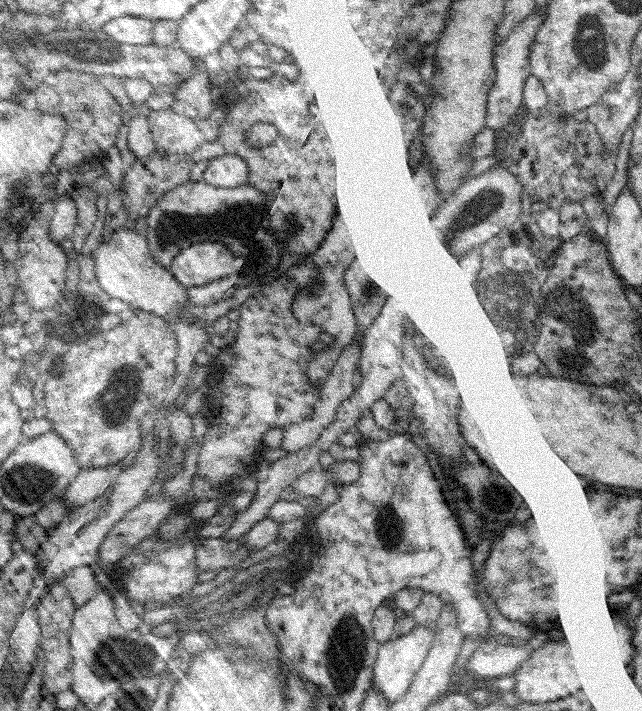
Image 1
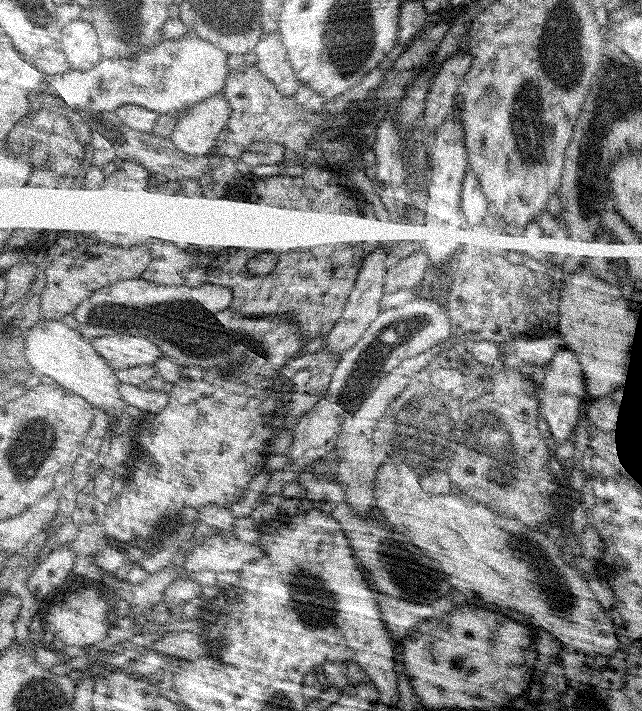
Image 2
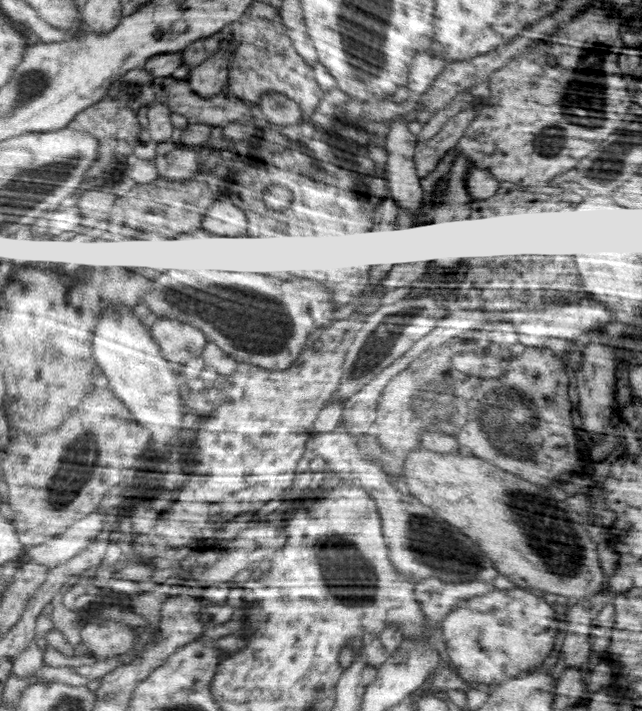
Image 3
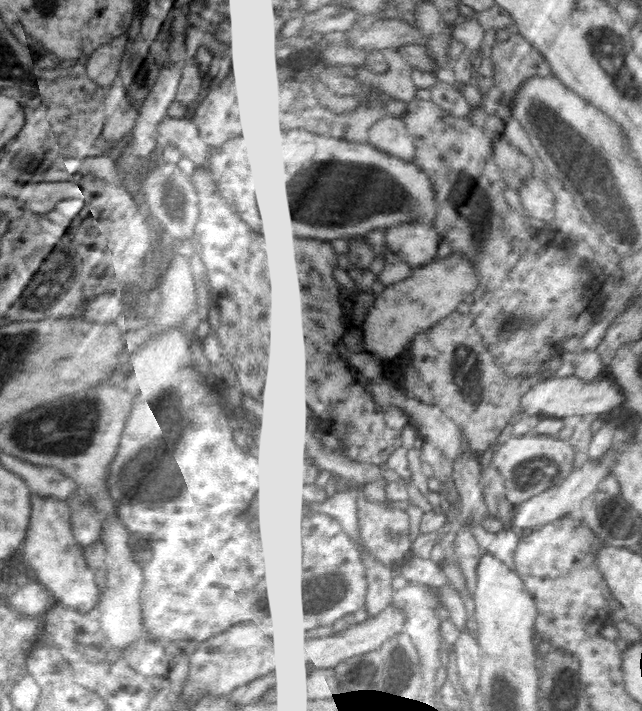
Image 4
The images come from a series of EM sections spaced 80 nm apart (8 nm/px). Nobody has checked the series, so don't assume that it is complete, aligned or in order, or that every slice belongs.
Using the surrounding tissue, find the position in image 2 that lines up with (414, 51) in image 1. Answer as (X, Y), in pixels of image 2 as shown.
(362, 131)

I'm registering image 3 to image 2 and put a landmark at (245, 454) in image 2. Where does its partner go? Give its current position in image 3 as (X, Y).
(291, 436)

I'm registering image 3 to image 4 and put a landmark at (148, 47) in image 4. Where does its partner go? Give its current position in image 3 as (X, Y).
(431, 167)

